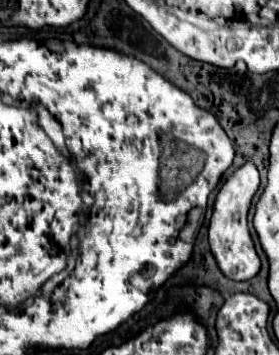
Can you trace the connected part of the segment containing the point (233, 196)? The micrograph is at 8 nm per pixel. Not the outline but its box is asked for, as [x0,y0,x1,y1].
[209,163,261,281]

